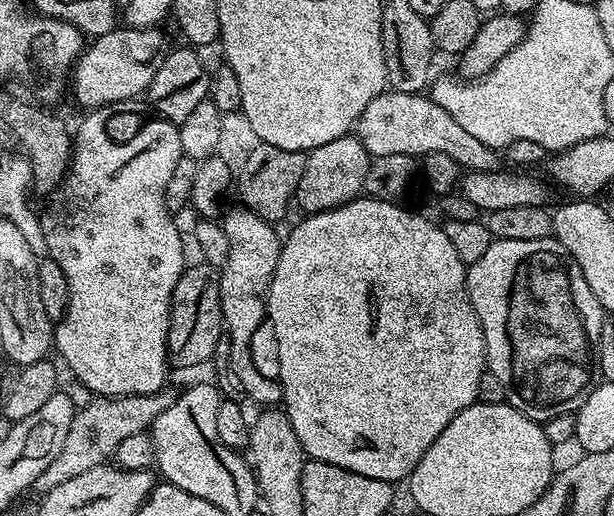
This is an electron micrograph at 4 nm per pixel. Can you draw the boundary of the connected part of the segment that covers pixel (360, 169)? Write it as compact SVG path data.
M354 135L332 139L332 143L324 143L324 147L311 149L306 159L304 175L298 184L296 205L303 209L303 214L309 215L353 201L365 190L371 160L370 152Z

